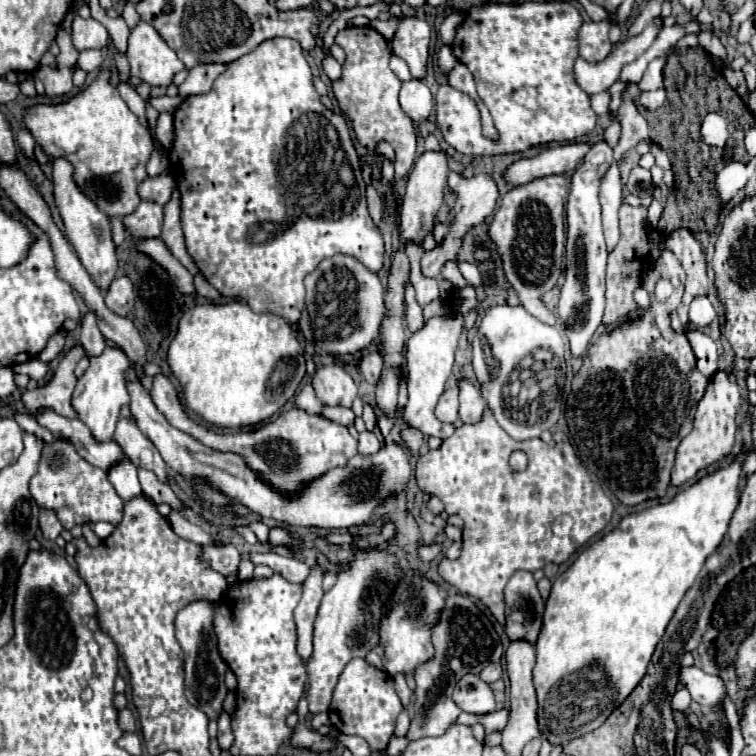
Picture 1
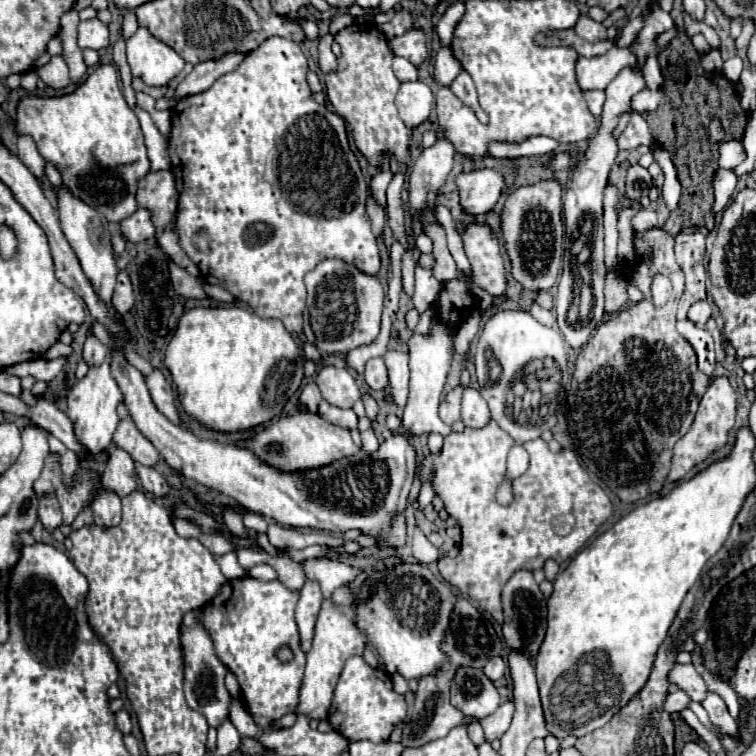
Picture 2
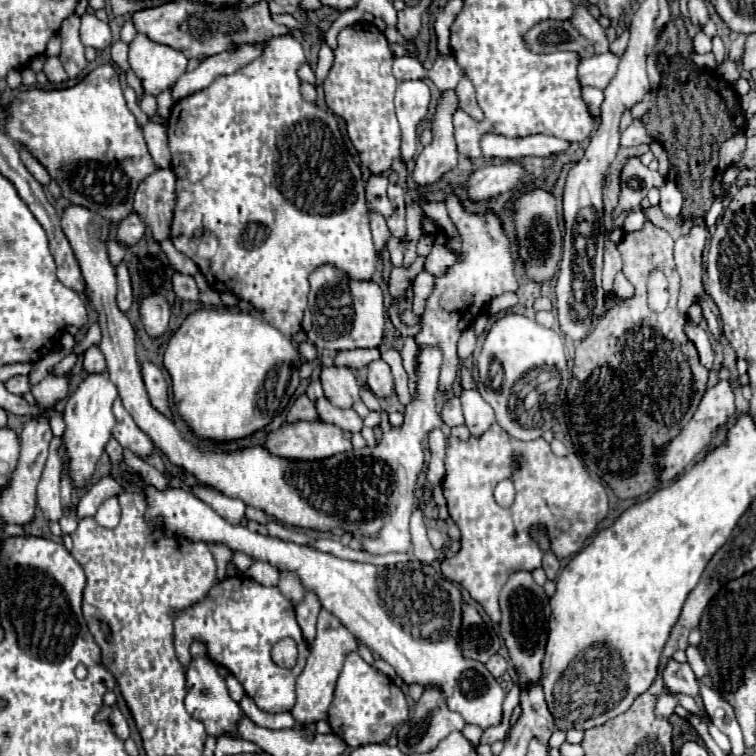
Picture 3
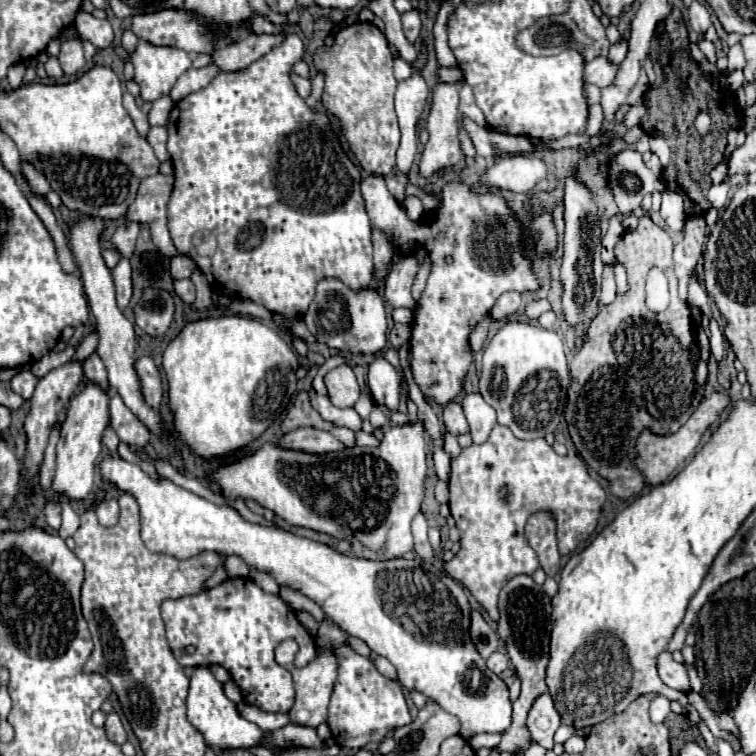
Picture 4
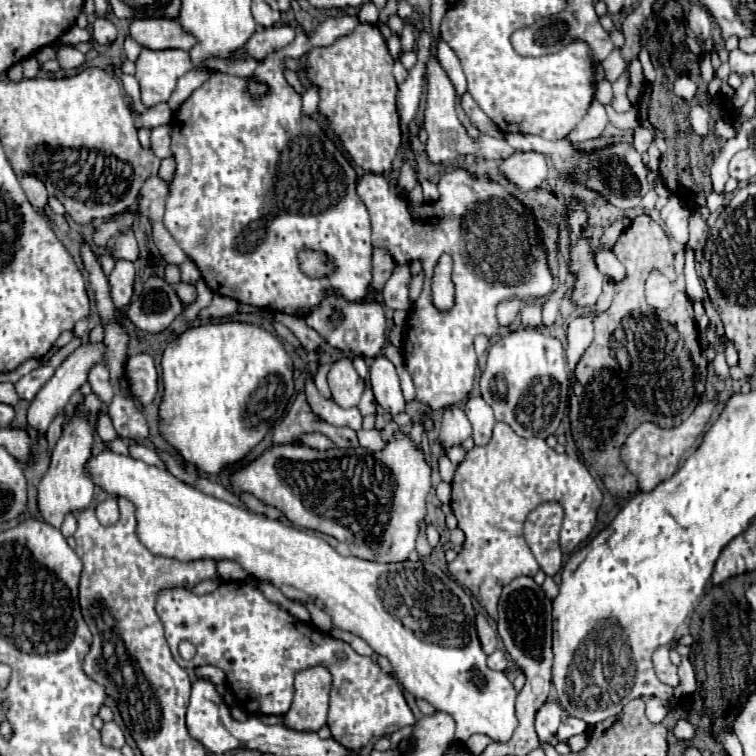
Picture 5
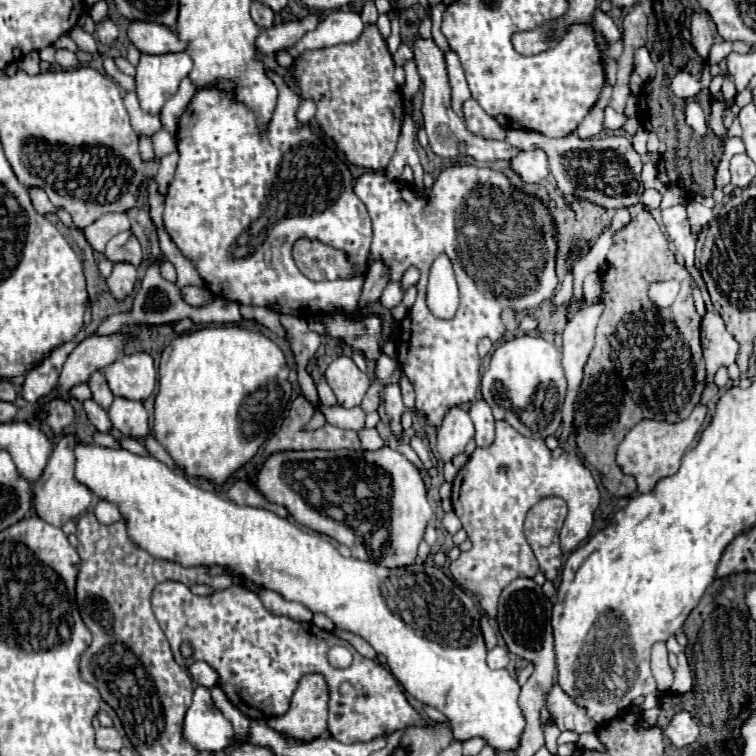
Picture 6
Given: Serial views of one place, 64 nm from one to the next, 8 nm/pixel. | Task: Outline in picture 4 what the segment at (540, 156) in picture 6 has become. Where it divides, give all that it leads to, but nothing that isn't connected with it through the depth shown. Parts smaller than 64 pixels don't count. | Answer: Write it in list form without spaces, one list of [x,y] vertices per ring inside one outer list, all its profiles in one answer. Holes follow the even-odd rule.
[[[534,154],[502,156],[484,174],[484,184],[490,188],[508,188],[512,192],[530,192],[536,182],[546,176],[546,164]]]

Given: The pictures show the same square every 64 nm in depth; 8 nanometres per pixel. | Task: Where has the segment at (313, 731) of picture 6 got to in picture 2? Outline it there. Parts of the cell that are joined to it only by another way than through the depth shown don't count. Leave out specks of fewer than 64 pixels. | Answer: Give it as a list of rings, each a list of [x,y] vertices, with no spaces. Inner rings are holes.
[[[368,572],[360,574],[356,578],[356,582],[352,582],[350,586],[342,586],[334,592],[334,596],[330,600],[322,602],[318,620],[316,620],[316,634],[314,634],[314,642],[312,648],[308,652],[308,662],[306,662],[306,672],[302,678],[302,686],[300,686],[300,702],[296,708],[296,714],[304,714],[306,718],[316,718],[316,720],[324,720],[328,716],[328,708],[332,702],[332,694],[338,682],[338,676],[342,672],[344,662],[354,656],[354,654],[362,654],[366,648],[366,636],[362,630],[358,630],[354,614],[352,614],[352,604],[356,602],[356,598],[364,598],[366,596],[366,588],[364,588],[364,580],[366,580]]]

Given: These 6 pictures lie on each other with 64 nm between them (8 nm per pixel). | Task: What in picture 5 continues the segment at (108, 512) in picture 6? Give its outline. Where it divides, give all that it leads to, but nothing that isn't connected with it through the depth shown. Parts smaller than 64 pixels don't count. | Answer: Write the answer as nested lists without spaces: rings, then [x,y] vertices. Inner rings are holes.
[[[108,498],[108,500],[100,503],[100,520],[98,520],[100,524],[110,526],[110,524],[114,524],[118,518],[120,518],[120,512],[118,512],[118,502],[116,502],[116,498]]]

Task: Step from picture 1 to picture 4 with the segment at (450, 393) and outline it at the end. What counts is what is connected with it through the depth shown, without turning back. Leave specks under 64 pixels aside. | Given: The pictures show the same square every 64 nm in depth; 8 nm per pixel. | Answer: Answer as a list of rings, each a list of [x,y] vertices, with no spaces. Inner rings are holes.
[[[450,402],[446,408],[444,408],[444,426],[446,430],[452,434],[452,436],[458,436],[458,434],[466,434],[468,432],[468,422],[464,418],[464,412],[462,412],[462,406],[458,402]]]

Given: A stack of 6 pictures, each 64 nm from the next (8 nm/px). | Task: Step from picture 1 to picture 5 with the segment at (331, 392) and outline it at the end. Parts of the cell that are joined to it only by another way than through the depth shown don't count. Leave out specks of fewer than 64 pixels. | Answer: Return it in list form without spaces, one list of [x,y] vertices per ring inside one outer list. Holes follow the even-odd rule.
[[[340,358],[332,364],[332,368],[328,372],[328,384],[332,390],[334,402],[342,408],[358,406],[360,396],[366,388],[362,378],[360,378],[360,388],[358,388],[358,372],[354,370],[350,358]]]

